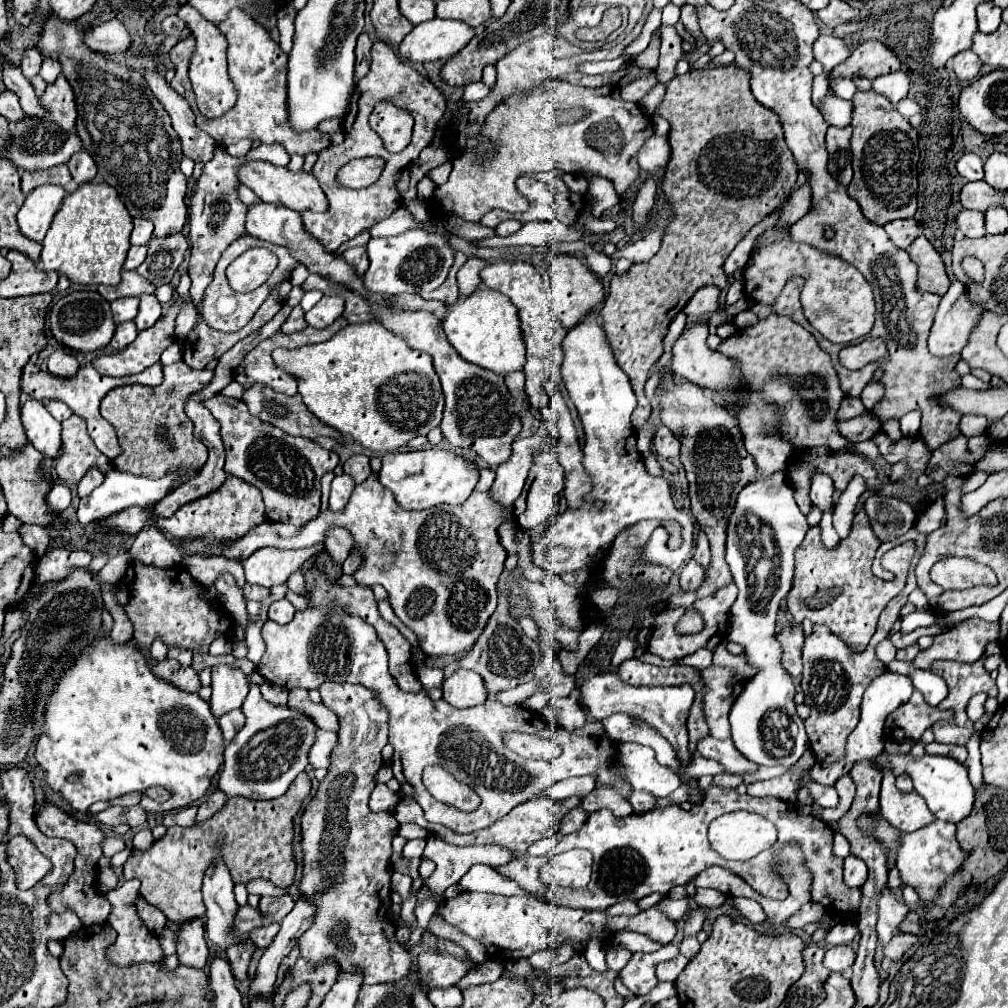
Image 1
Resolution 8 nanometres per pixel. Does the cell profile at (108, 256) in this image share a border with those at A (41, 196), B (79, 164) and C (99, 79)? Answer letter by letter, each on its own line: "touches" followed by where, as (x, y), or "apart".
A: touches (54, 215)
B: touches (86, 183)
C: touches (118, 196)

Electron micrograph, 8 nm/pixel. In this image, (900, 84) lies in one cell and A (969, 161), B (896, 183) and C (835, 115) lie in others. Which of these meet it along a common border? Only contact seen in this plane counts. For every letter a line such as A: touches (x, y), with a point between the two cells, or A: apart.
A: apart
B: touches (884, 96)
C: apart

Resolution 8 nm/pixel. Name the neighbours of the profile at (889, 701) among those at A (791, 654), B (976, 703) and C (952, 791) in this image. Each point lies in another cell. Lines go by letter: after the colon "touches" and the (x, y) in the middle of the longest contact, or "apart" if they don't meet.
A: apart
B: apart
C: touches (877, 754)

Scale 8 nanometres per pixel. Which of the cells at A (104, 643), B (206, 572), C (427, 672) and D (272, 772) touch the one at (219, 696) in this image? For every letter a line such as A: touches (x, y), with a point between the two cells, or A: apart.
A: touches (211, 710)
B: apart
C: apart
D: touches (246, 697)

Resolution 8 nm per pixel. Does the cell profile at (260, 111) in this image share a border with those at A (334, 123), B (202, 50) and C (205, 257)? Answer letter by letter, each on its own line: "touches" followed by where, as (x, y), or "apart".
A: touches (323, 131)
B: touches (227, 73)
C: touches (281, 145)

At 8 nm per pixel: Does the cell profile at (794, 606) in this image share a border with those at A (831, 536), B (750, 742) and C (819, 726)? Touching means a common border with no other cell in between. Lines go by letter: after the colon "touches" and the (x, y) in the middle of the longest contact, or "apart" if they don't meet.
A: touches (822, 542)
B: touches (794, 561)
C: touches (871, 636)

